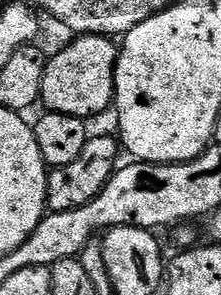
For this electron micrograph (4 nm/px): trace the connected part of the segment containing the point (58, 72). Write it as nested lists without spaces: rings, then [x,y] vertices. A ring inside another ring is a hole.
[[[83,34],[73,40],[59,54],[49,55],[40,102],[51,114],[93,120],[97,114],[109,111],[114,101],[114,69],[119,47],[113,37],[100,34]]]

